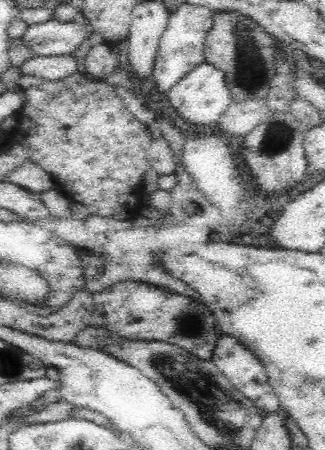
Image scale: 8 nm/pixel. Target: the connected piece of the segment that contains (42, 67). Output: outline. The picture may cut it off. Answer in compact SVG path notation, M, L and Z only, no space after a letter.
M53 55L34 56L23 65L17 66L17 70L22 76L34 76L49 81L57 81L73 76L78 71L82 71L80 56Z

